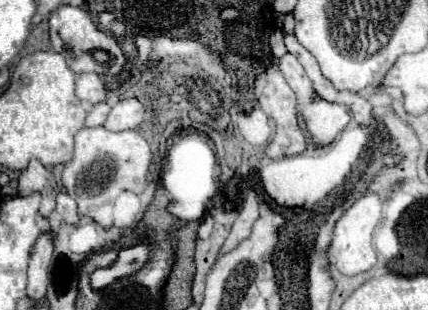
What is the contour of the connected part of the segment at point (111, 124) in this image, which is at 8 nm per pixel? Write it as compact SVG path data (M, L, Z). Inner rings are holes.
M137 98L121 100L111 108L111 112L109 112L109 116L107 116L103 126L107 130L111 130L111 132L135 130L143 122L143 112L145 112L145 108Z

